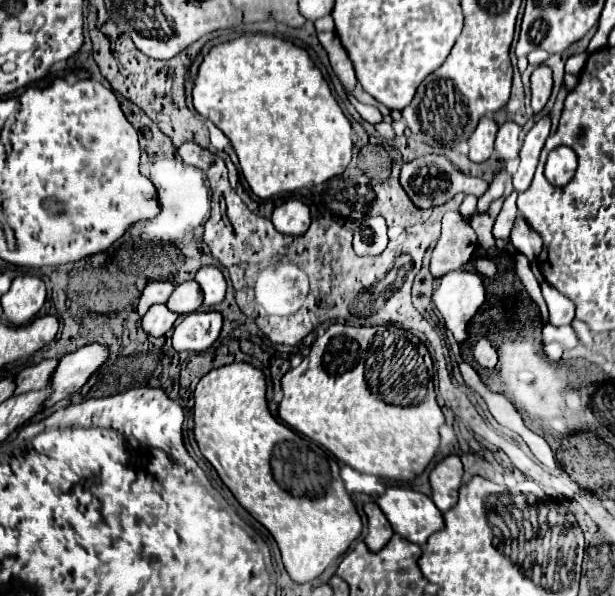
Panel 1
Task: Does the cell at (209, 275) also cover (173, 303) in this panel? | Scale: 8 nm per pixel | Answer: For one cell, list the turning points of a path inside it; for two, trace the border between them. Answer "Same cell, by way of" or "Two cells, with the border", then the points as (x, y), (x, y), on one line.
Two cells, with the border (195, 279), (195, 281), (200, 285), (201, 291), (204, 295), (204, 309)

